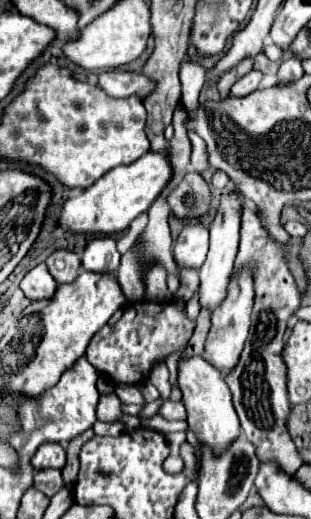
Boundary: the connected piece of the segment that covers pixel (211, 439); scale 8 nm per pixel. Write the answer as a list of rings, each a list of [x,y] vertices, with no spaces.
[[[191,357],[179,363],[179,387],[183,391],[183,403],[187,407],[187,423],[189,429],[197,435],[197,439],[213,451],[213,455],[221,455],[235,437],[241,435],[239,419],[233,407],[231,391],[221,377],[221,373],[207,363],[203,357]]]

